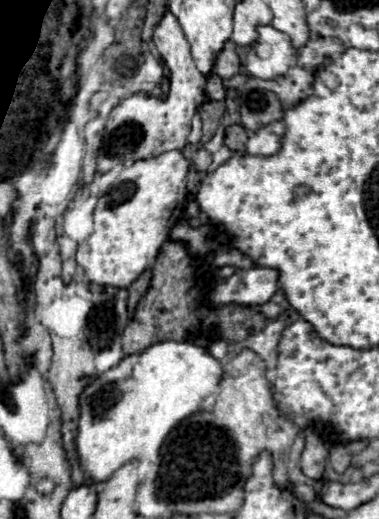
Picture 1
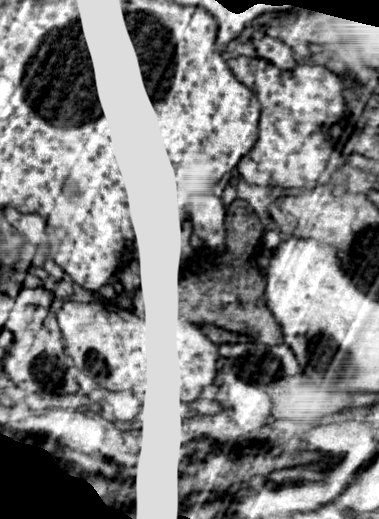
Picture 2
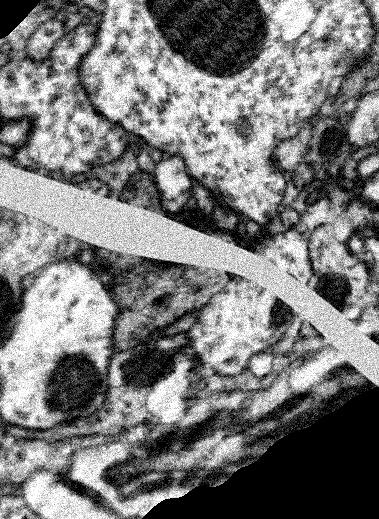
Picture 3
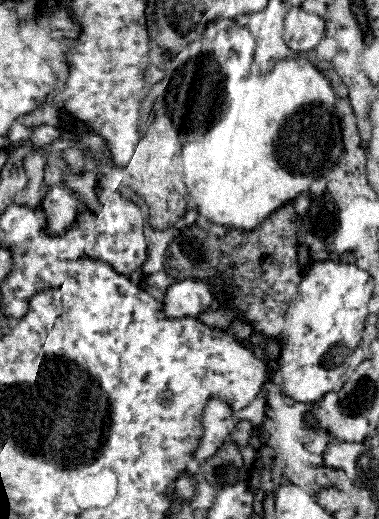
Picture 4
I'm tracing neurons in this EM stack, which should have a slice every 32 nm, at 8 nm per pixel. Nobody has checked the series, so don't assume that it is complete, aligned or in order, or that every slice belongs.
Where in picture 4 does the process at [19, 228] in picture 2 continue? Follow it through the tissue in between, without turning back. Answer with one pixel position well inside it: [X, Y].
[219, 422]

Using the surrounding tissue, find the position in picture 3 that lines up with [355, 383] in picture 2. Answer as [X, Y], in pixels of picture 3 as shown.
[61, 411]

